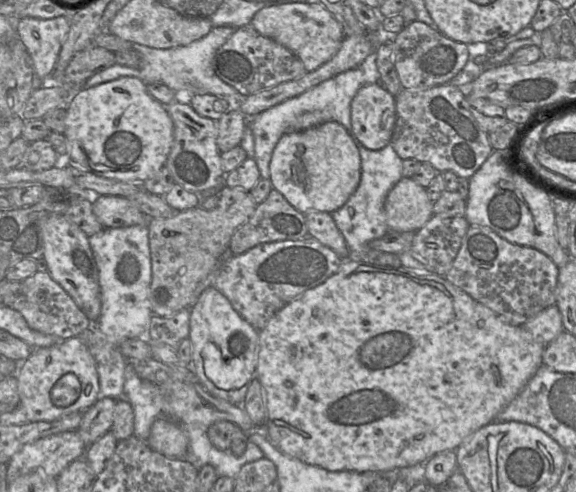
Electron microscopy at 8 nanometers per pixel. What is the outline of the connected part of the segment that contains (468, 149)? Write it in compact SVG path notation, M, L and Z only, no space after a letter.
M442 84L428 89L402 89L395 96L396 122L390 145L402 159L415 159L430 163L439 172L452 171L459 178L469 179L492 154L488 133L478 125L468 110L462 90L451 84Z

